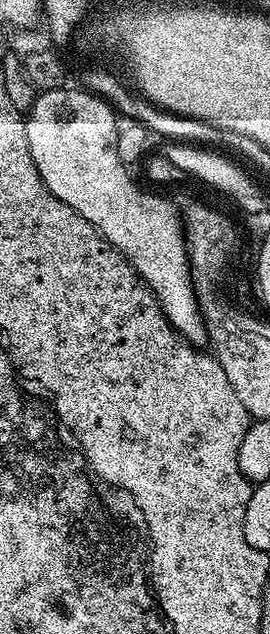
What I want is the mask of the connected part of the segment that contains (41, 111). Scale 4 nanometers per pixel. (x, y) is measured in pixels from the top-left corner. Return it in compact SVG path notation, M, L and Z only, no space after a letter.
M76 86L40 92L24 120L26 138L30 142L30 154L34 158L34 166L42 182L55 196L62 202L66 202L66 206L82 214L82 218L89 220L99 230L100 235L105 240L109 240L132 263L136 273L148 285L148 289L156 295L156 301L160 303L161 310L172 323L172 329L179 332L189 344L203 345L208 336L199 303L196 300L195 288L192 285L181 213L170 201L143 192L132 181L132 176L128 173L131 171L118 158L117 119L118 116L113 107L95 92L81 90Z

